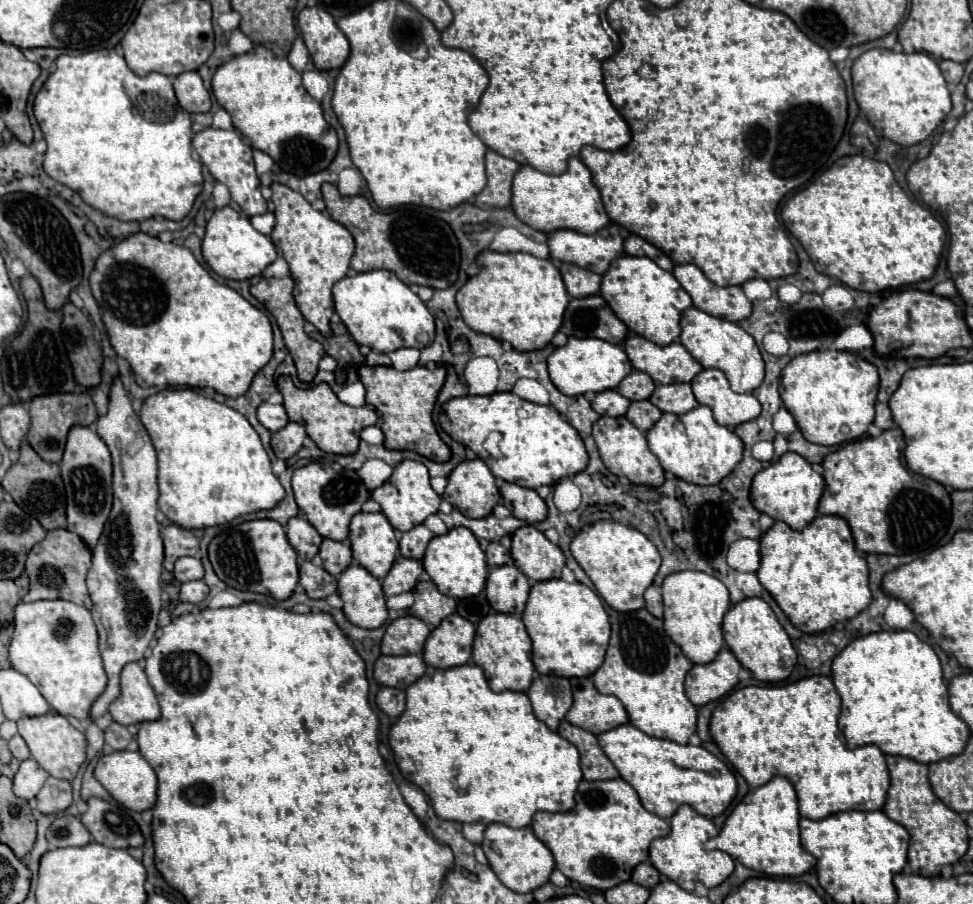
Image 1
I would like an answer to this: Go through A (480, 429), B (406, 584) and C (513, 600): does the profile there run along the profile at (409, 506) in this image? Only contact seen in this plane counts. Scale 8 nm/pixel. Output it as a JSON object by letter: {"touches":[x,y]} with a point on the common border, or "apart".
{"A":"apart","B":"apart","C":"apart"}

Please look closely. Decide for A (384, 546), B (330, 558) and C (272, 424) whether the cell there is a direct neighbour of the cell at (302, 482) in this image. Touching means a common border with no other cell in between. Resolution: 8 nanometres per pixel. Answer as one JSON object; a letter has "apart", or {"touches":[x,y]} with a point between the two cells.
{"A":{"touches":[349,525]},"B":{"touches":[334,539]},"C":"apart"}

